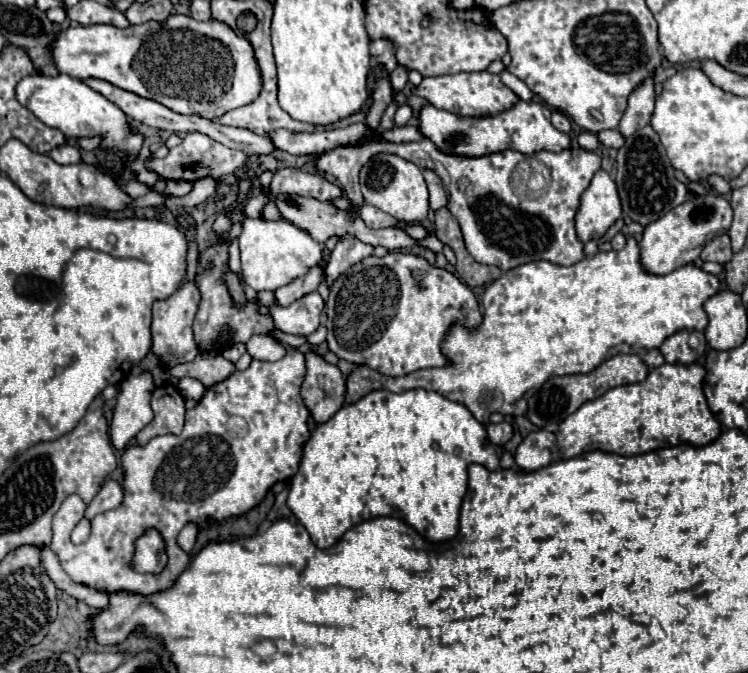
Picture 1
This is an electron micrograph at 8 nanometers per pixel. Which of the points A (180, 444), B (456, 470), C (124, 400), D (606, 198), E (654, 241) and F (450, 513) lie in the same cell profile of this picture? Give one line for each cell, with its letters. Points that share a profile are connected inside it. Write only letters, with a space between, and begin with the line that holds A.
A
B F
C
D
E

